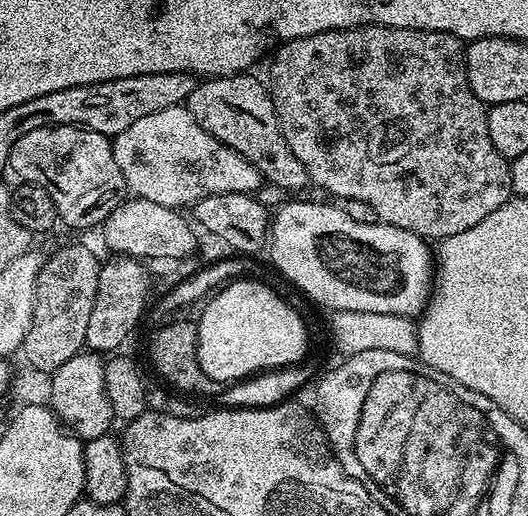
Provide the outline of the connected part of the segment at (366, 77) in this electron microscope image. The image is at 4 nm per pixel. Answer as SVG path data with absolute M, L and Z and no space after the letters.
M348 27L346 31L322 31L309 37L288 39L274 55L269 90L285 141L293 157L297 157L301 165L305 165L308 180L312 184L316 183L321 190L336 195L336 200L365 201L365 205L373 205L376 220L412 231L428 241L442 241L450 235L465 233L465 229L473 229L473 225L485 221L489 213L501 209L501 205L505 205L508 199L512 198L508 160L503 159L497 149L493 149L493 141L489 138L487 107L467 84L467 72L464 64L460 62L464 58L465 47L455 35L444 31L418 31L408 27Z

